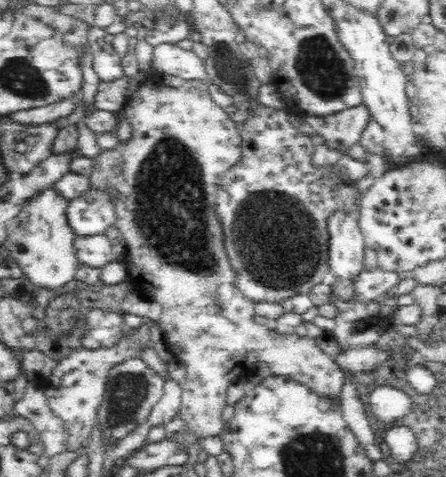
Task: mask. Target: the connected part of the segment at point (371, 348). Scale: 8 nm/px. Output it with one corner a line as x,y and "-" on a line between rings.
360,342
358,346
350,346
342,355
334,356
334,361
360,372
374,365
385,364
389,359
387,350
381,348
378,342

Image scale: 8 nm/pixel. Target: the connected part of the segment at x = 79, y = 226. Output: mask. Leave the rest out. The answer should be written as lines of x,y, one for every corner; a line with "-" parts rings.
88,189
66,204
65,222
74,234
102,234
113,227
114,213
108,193

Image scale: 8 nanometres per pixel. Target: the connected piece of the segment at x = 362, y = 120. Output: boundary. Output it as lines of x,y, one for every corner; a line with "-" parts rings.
363,104
322,118
305,115
299,118
313,128
321,142
341,155
357,153
360,132
369,122
368,109

